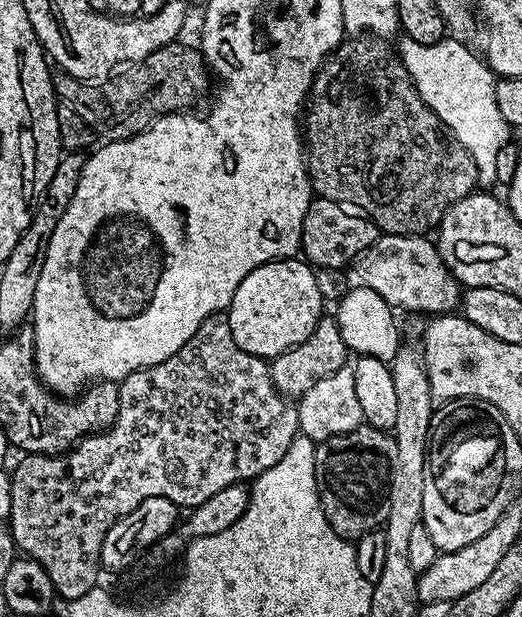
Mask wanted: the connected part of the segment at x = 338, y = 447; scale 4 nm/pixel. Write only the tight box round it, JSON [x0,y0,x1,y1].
[315,425,397,541]

